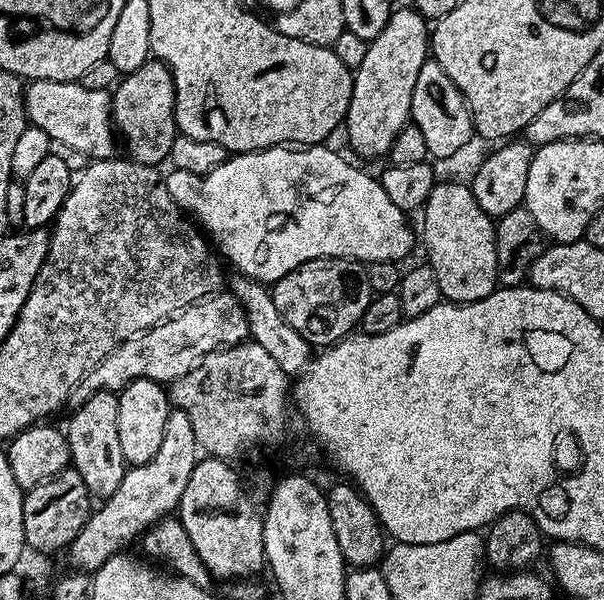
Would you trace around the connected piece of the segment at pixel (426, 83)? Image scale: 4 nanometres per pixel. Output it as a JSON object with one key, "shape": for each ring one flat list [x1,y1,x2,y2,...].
{"shape":[[433,57,427,58,426,63,420,65,420,73,416,73,410,119,413,126,420,129,424,137,426,154,431,160,452,158,457,151,464,150,469,145,470,138,475,138,476,135,470,106,467,105,460,89,456,89,452,77,448,77,448,73,440,69,440,65]]}

